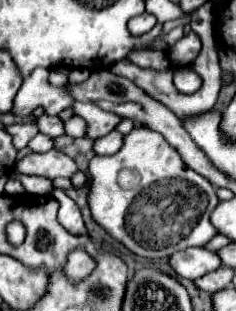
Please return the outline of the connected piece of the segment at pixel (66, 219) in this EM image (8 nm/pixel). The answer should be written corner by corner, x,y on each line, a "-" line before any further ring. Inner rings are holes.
53,189
50,196
60,204
57,218
62,226
73,235
88,234
79,207
65,191

